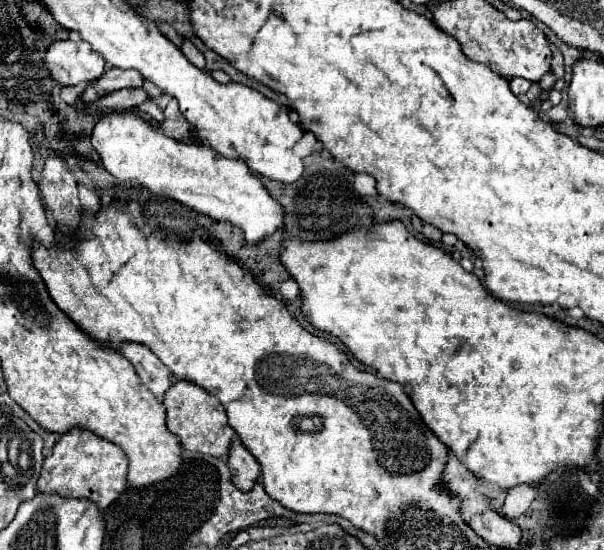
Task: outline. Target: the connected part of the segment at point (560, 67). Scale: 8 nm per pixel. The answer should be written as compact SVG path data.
M550 44L550 47L553 52L551 70L554 72L557 79L561 79L565 74L563 55L555 45Z

